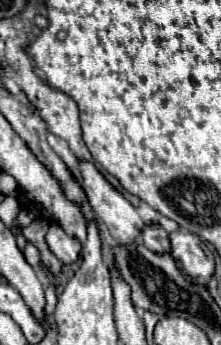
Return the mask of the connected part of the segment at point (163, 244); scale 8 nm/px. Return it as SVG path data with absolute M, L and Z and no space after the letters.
M148 224L142 232L142 242L148 250L152 252L164 252L170 254L170 240L168 240L168 232L164 228L160 228L158 224Z

